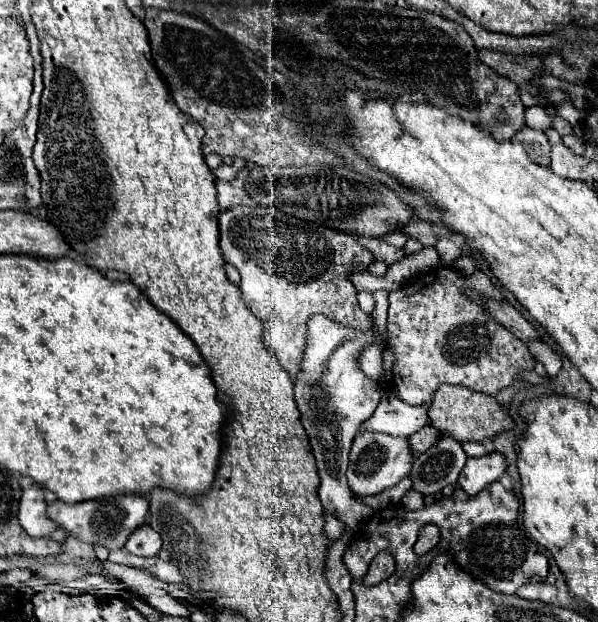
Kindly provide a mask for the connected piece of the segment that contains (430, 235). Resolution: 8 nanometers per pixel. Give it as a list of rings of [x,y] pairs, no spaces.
[[[415,219],[411,221],[407,227],[403,227],[403,231],[407,231],[413,239],[421,241],[423,245],[437,245],[437,233],[433,229],[433,223],[431,221],[421,221],[421,219]]]

